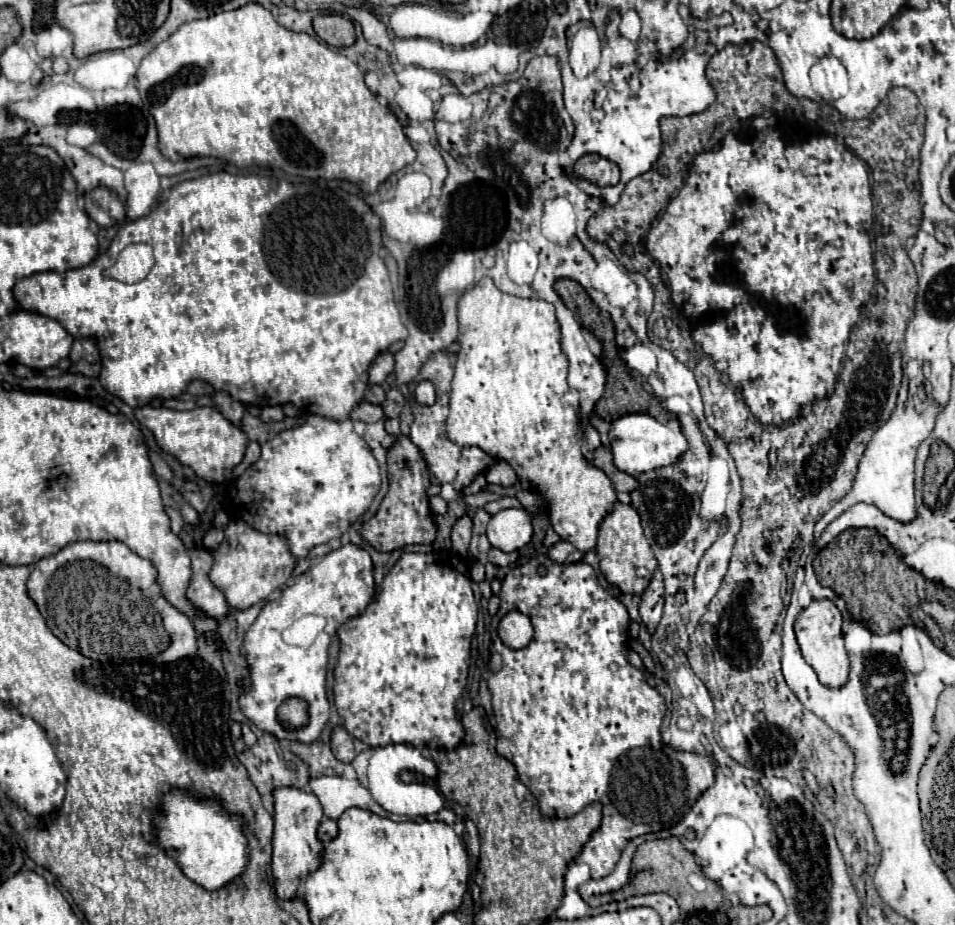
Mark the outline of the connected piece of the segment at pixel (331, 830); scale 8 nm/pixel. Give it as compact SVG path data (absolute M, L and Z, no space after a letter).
M323 819L321 821L321 825L319 825L319 829L317 829L317 837L319 837L319 841L323 843L323 845L327 845L331 839L335 839L337 837L337 823L333 821L333 819Z

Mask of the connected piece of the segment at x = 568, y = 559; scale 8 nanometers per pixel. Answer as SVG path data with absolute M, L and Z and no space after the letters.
M557 541L553 547L549 547L547 557L557 561L557 563L577 563L577 561L581 561L583 553L567 541Z

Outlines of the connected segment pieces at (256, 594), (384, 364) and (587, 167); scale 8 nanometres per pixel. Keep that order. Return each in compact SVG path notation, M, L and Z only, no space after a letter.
M231 521L225 527L225 539L213 551L213 557L215 563L209 573L209 579L219 591L223 591L227 605L237 611L249 609L251 605L265 601L275 589L283 587L297 563L283 535L261 533L245 521Z
M381 353L369 369L369 385L381 385L385 381L385 377L393 371L393 367L395 367L393 355L391 353Z
M583 155L575 163L575 175L599 187L617 185L619 183L619 167L601 155Z

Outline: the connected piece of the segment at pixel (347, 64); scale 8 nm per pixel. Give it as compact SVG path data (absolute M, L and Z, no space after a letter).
M249 3L245 7L239 7L235 11L225 11L219 15L213 15L209 19L197 19L191 23L181 25L167 41L159 43L147 57L143 57L139 71L137 71L137 89L143 99L145 109L155 117L157 123L157 135L159 135L159 151L175 161L175 155L191 159L191 157L217 157L237 167L249 167L249 165L263 165L271 169L281 169L289 175L309 177L309 179L345 179L349 183L355 183L365 193L375 193L377 187L393 173L401 171L405 165L415 161L415 149L411 147L409 139L403 133L401 123L397 121L395 113L381 105L377 97L367 89L363 81L363 71L349 61L345 55L331 51L325 43L319 43L311 35L295 33L285 27L281 27L269 11L265 11L257 3Z

